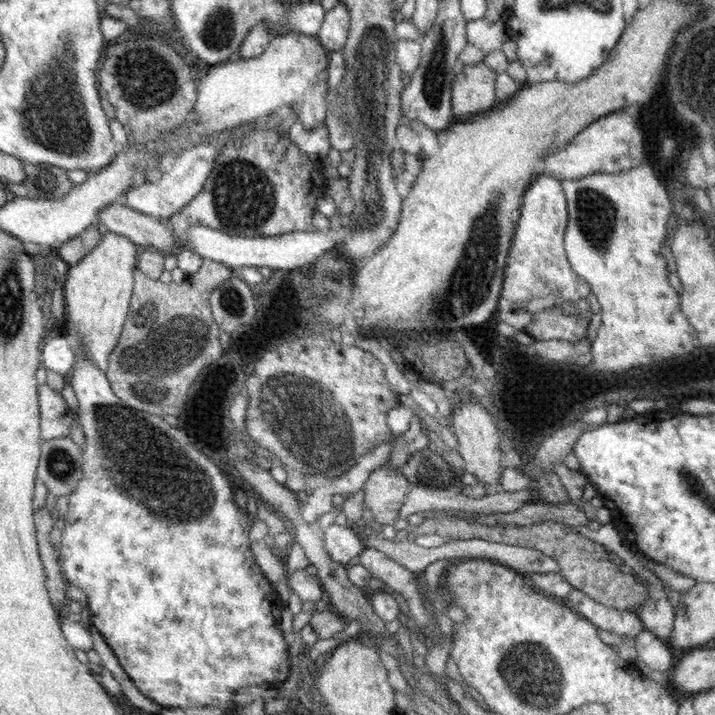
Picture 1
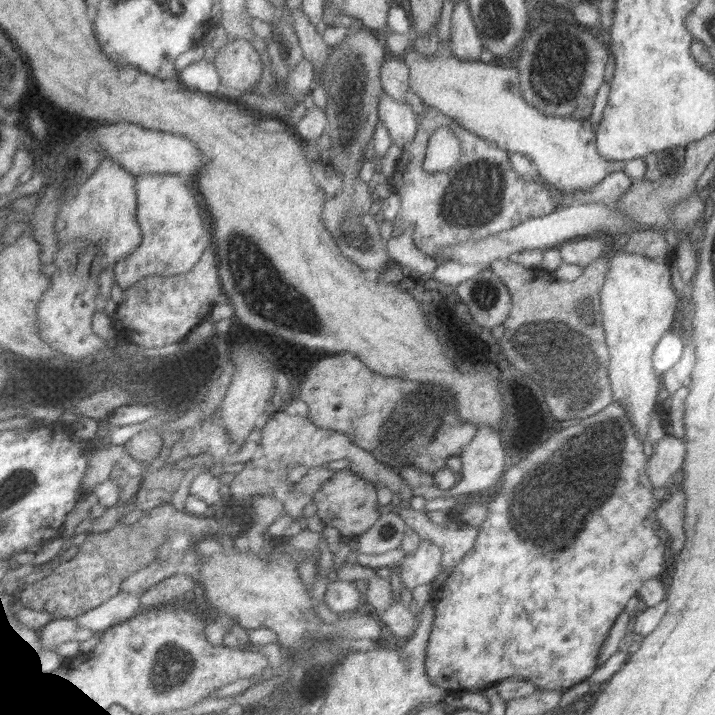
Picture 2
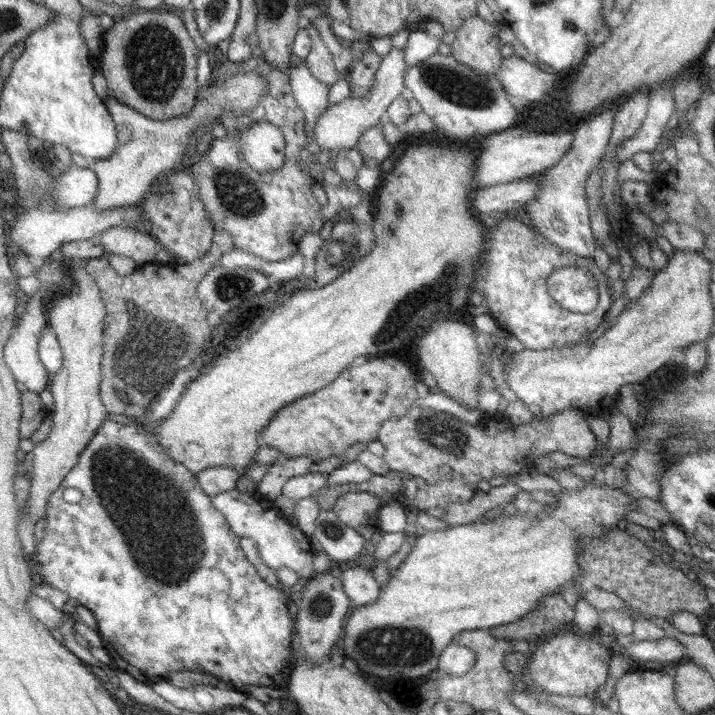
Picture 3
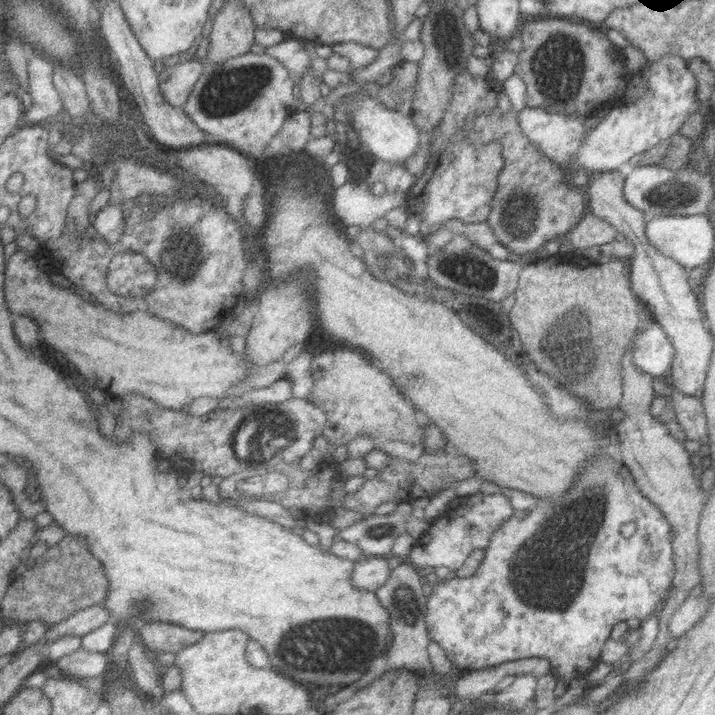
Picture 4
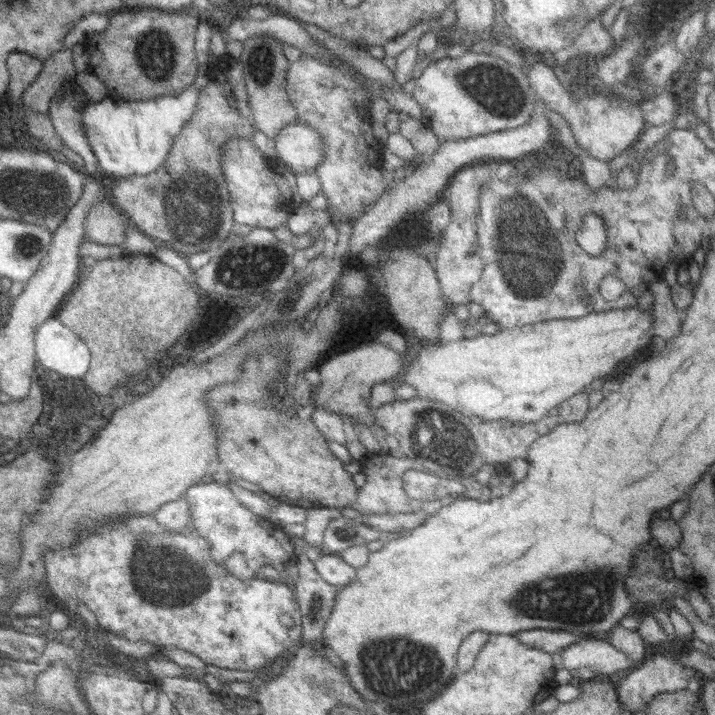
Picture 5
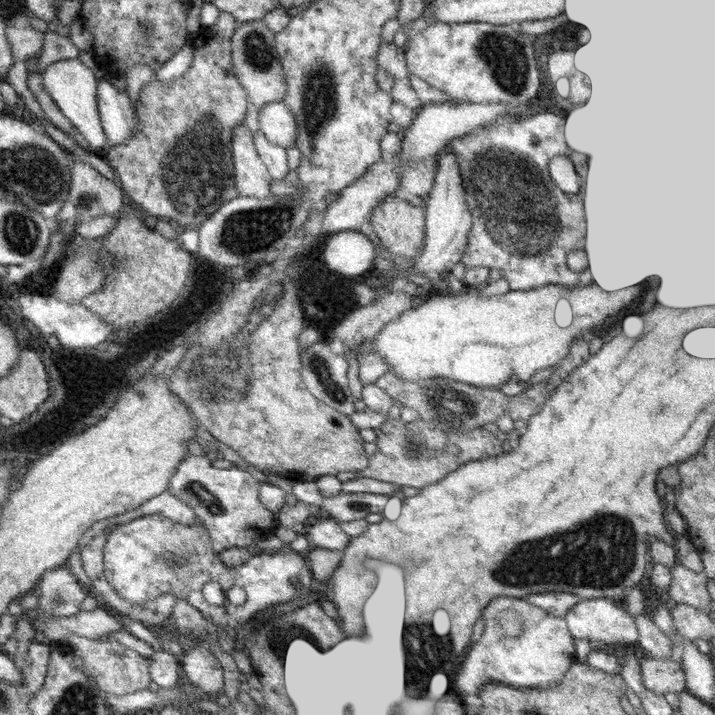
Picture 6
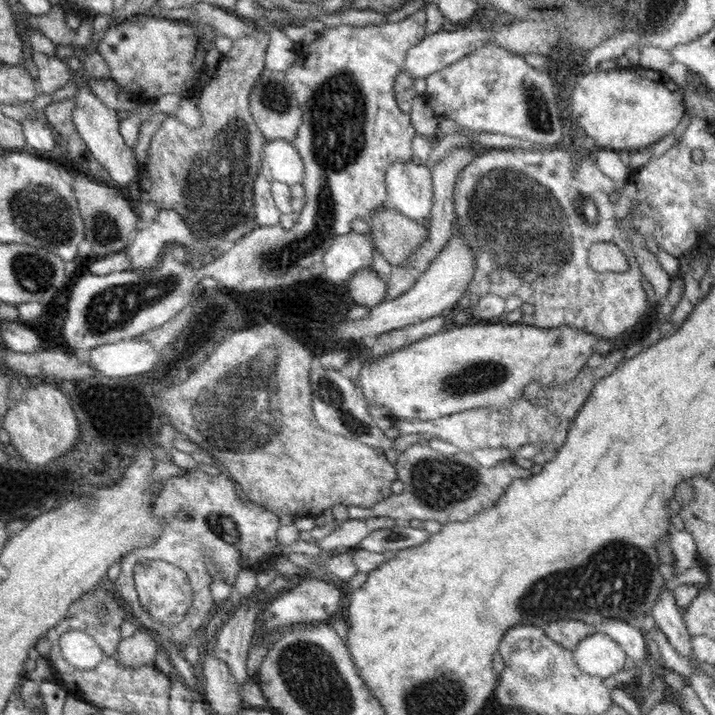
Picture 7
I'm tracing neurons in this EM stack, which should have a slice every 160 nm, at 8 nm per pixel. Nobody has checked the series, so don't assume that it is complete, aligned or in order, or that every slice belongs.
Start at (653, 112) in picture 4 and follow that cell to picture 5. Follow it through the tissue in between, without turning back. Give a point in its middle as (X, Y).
(129, 138)

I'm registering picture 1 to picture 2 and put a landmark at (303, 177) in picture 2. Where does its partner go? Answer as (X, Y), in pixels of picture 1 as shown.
(413, 177)

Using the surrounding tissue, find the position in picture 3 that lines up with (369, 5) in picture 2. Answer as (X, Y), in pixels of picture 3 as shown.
(345, 5)

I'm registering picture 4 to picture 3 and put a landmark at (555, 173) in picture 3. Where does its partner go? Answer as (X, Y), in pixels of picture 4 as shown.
(157, 172)

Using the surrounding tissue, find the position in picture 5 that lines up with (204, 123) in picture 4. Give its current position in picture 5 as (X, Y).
(506, 121)

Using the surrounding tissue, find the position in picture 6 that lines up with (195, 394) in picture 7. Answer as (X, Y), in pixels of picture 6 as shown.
(173, 358)

